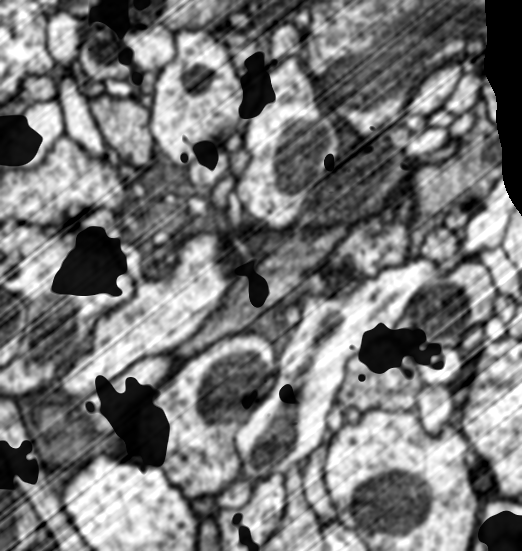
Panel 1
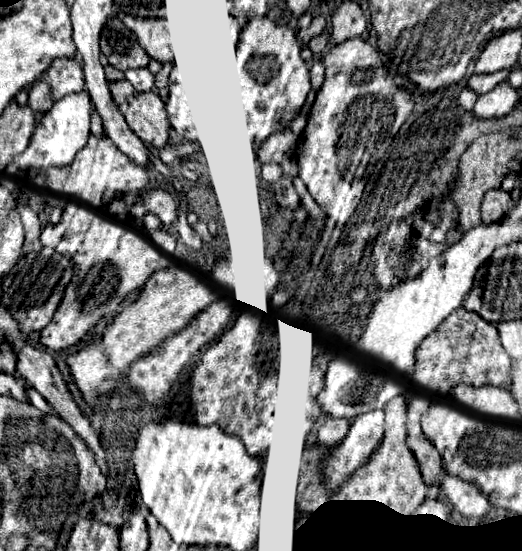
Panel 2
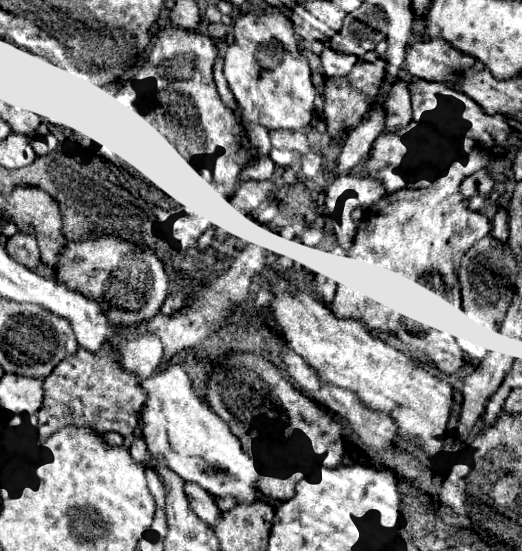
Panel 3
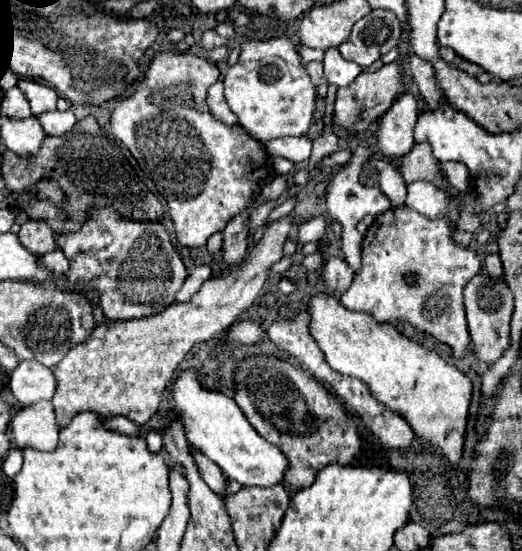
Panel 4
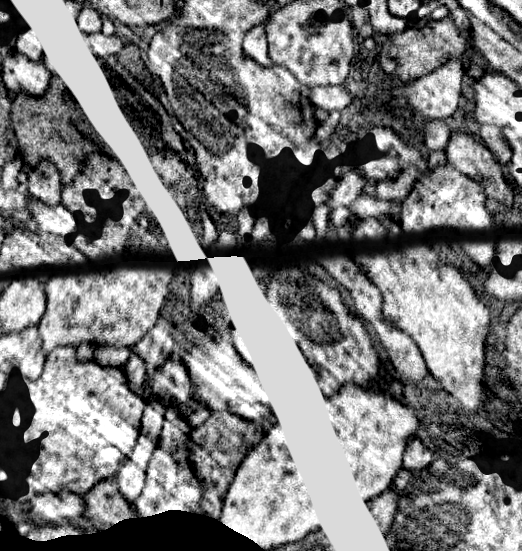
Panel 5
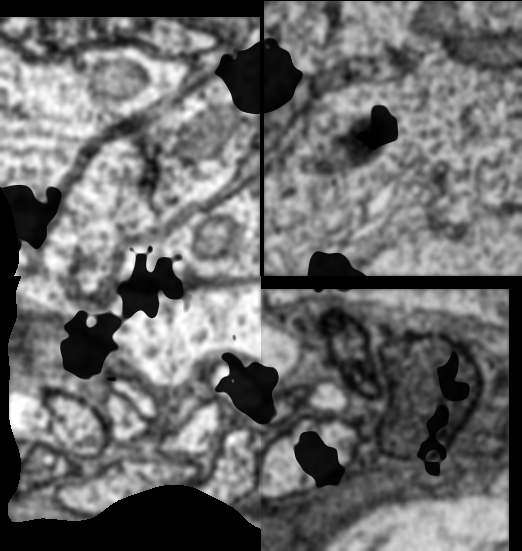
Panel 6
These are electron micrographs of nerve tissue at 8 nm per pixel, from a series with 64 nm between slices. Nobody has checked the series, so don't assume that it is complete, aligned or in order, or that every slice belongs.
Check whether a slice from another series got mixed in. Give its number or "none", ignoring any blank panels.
6

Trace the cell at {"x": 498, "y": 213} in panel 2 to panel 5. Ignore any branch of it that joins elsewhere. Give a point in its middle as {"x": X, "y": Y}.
{"x": 44, "y": 183}

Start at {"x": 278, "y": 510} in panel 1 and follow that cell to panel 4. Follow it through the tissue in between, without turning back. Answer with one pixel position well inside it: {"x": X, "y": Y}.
{"x": 211, "y": 475}

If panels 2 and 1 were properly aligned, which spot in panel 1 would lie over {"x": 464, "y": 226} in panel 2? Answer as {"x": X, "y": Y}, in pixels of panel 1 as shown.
{"x": 404, "y": 254}

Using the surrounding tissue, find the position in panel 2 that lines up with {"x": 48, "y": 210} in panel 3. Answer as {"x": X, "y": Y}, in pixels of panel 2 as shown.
{"x": 469, "y": 164}

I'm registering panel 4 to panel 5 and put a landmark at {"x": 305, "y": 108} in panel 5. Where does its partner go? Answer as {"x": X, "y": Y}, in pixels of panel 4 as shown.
{"x": 266, "y": 158}

